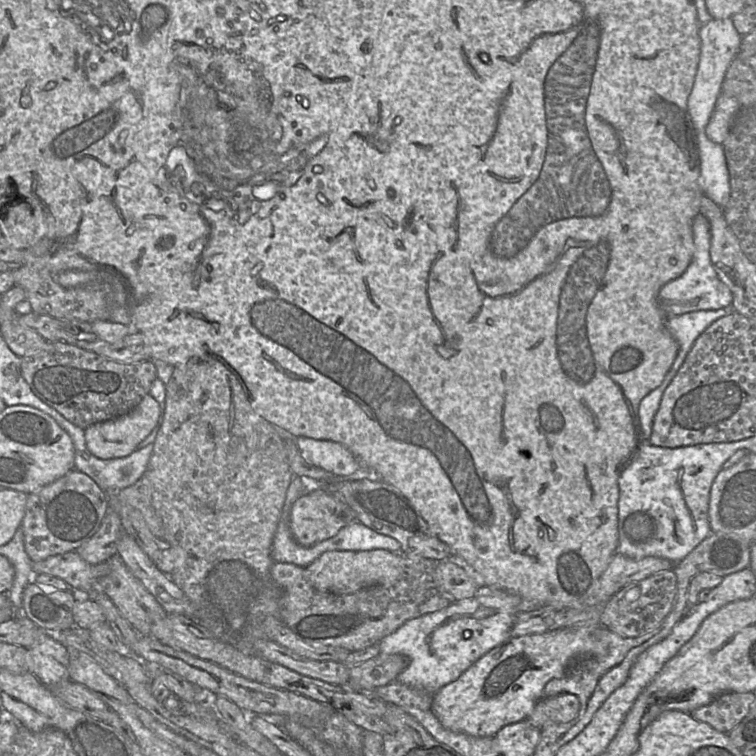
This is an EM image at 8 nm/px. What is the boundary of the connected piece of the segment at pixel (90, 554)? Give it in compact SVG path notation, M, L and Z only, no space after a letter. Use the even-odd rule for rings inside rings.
M109 507L98 531L76 551L89 564L107 562L118 553L118 544L123 535L121 518Z

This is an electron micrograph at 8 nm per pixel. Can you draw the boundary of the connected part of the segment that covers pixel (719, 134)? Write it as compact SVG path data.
M721 92L705 128L705 133L709 140L716 144L723 144L734 124L738 112L739 104L737 100Z

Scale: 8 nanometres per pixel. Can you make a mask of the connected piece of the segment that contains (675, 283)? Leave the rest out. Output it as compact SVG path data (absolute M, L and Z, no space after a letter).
M698 214L693 219L692 231L695 249L691 263L681 276L666 283L658 294L659 305L666 317L697 310L731 307L732 293L720 280L710 258L710 225L703 215Z

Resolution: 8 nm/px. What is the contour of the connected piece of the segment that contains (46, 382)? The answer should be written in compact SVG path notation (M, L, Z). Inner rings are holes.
M63 341L48 342L39 352L22 357L21 374L37 397L83 430L133 410L157 378L151 359L121 363Z

